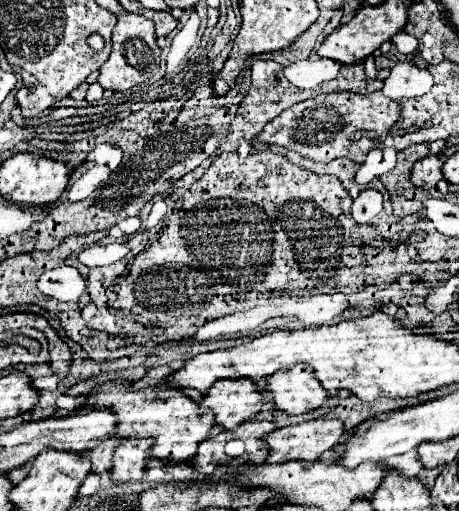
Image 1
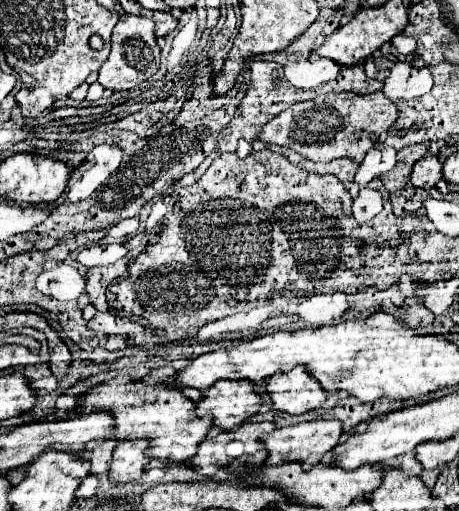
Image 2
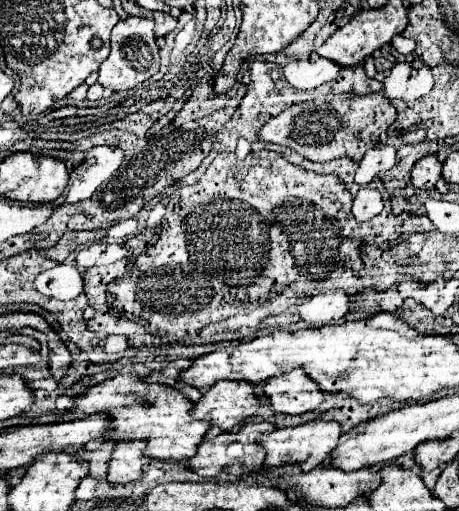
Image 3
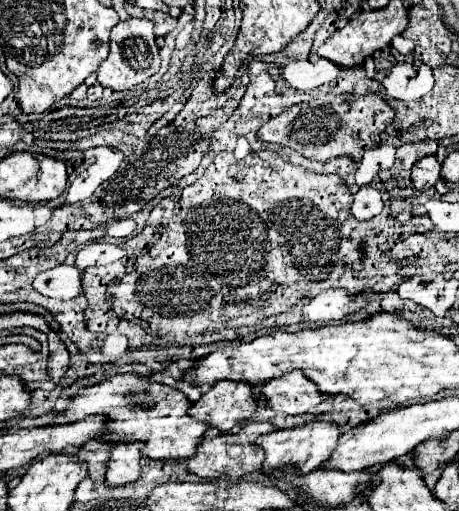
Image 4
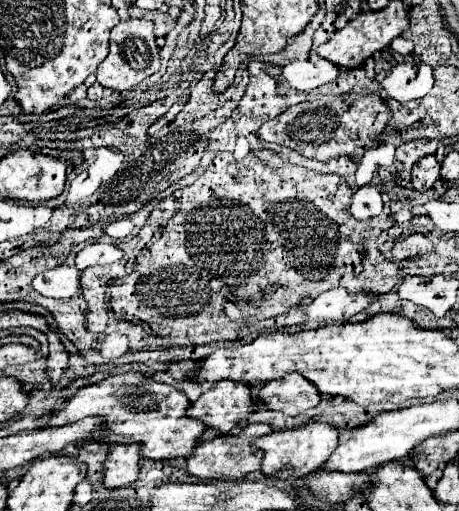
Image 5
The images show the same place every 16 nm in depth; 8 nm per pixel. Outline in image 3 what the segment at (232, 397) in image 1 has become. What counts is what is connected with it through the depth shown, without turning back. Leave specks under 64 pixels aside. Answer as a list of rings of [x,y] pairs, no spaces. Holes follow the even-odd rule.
[[[220,380],[202,394],[192,408],[192,414],[198,420],[208,420],[212,426],[218,426],[222,432],[230,432],[258,408],[260,398],[254,394],[250,382]]]

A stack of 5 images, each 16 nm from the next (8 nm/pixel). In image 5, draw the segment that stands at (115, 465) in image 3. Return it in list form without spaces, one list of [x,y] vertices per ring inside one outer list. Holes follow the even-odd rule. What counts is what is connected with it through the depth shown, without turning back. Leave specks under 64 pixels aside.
[[[116,444],[110,446],[104,460],[104,488],[120,488],[138,478],[140,444]]]

